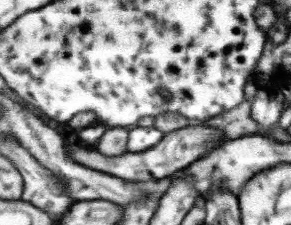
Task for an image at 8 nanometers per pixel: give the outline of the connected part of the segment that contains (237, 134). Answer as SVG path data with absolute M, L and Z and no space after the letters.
M245 100L244 103L223 115L218 115L217 117L198 123L221 130L230 140L236 140L245 136L258 135L258 123L251 117L252 105L253 103Z

